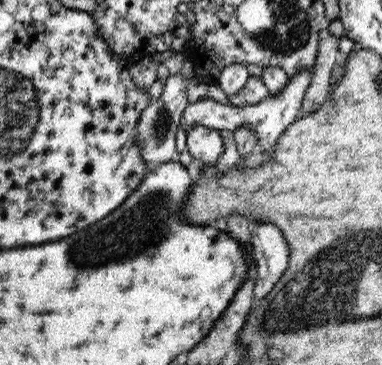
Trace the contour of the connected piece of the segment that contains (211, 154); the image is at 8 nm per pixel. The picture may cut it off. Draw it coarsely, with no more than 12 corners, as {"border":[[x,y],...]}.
{"border":[[192,125],[185,131],[191,157],[215,165],[224,151],[219,130]]}

